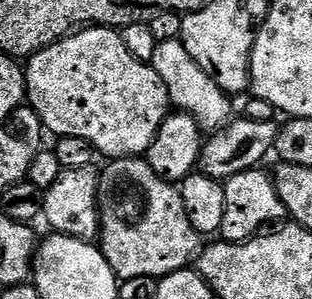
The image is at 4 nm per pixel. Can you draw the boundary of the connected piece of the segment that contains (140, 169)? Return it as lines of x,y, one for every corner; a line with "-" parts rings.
143,156
117,157
109,160
107,164
108,166
102,169
100,173
100,236
98,238
98,244
106,255
106,263
110,263
110,267
116,272
117,278
120,281
138,279
139,277
155,277
159,279
179,269
189,268
200,255
202,234
190,223
190,215
186,215
186,207
182,203
182,195
180,194
179,188
173,182
159,177
154,171
154,167
150,167
150,163

